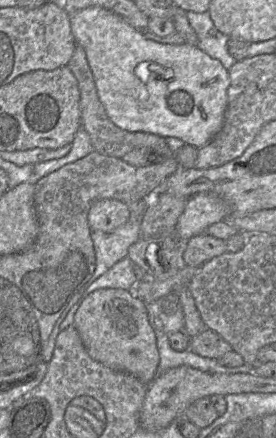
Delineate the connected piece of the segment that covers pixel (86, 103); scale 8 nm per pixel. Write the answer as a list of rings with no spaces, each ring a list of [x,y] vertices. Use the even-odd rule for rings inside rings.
[[[76,45],[75,51],[67,66],[78,82],[80,92],[81,125],[84,127],[90,137],[93,151],[97,151],[103,155],[122,159],[125,154],[136,148],[151,147],[153,149],[170,149],[164,137],[146,132],[126,131],[117,127],[109,119],[103,104],[99,100],[93,74],[88,64],[83,47]]]

